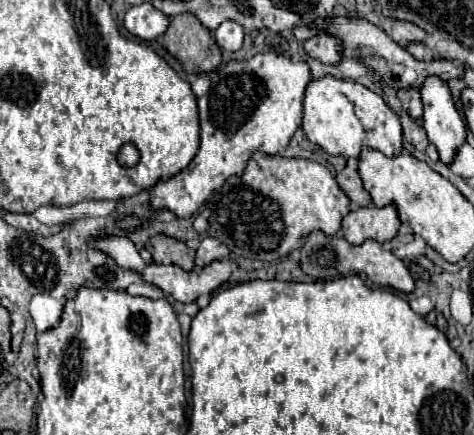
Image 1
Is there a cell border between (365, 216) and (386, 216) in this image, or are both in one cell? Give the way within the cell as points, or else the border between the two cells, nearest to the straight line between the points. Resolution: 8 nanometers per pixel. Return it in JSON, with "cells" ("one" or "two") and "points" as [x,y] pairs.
{"cells":"one","points":[[373,211]]}

